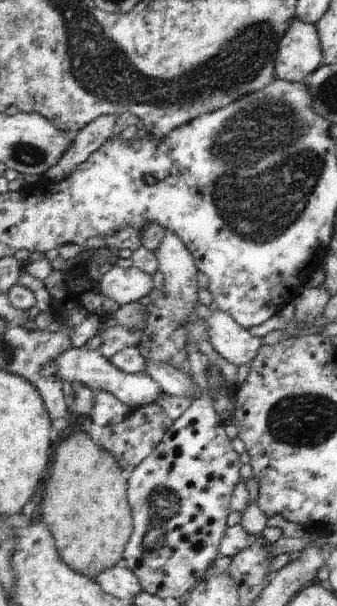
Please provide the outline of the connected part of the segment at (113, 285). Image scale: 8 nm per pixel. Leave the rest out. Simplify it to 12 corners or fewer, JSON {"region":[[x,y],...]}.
{"region":[[115,266],[104,296],[122,306],[148,301],[154,279],[138,267]]}

